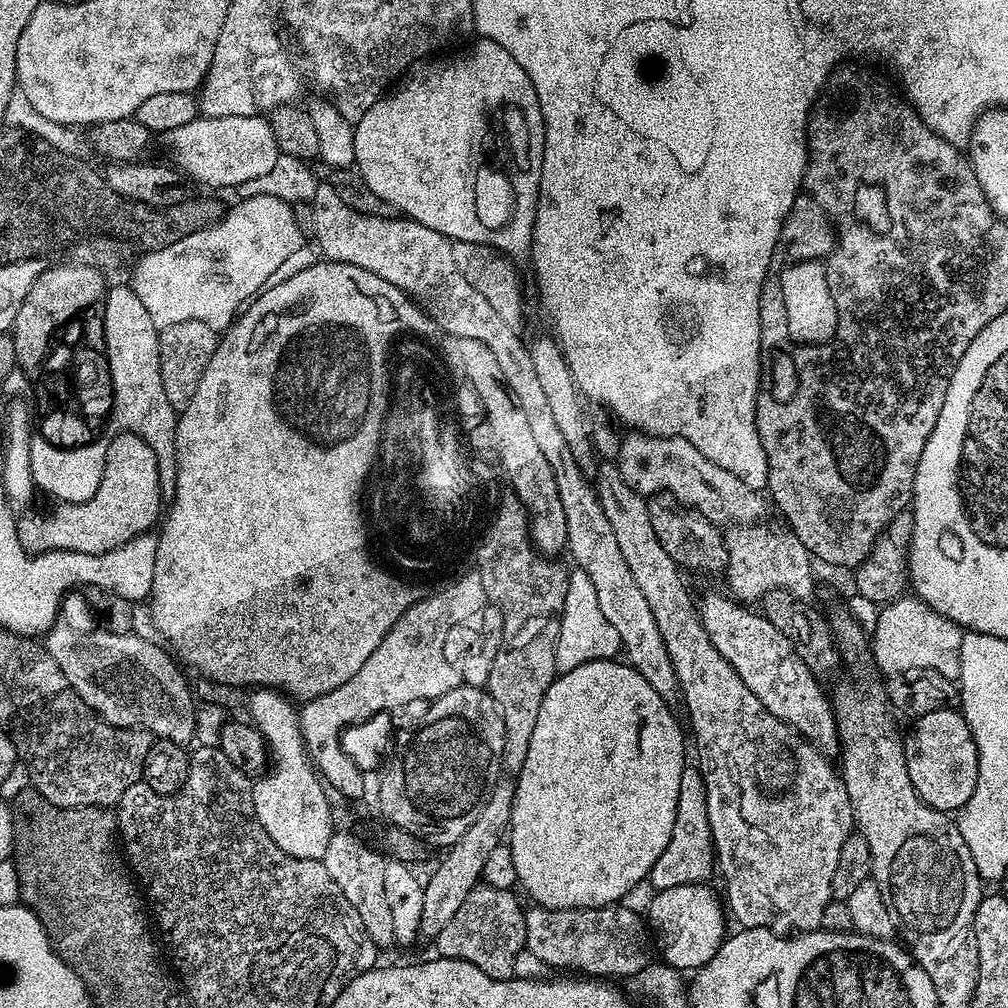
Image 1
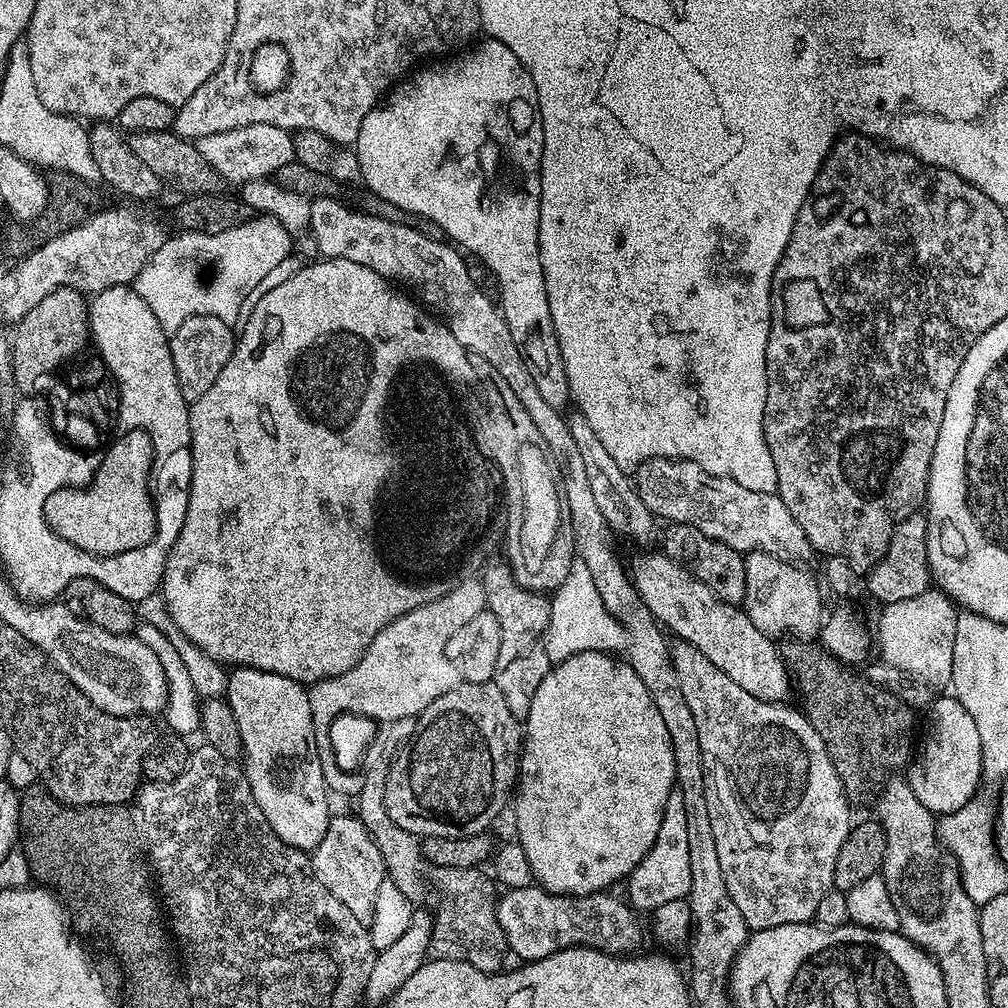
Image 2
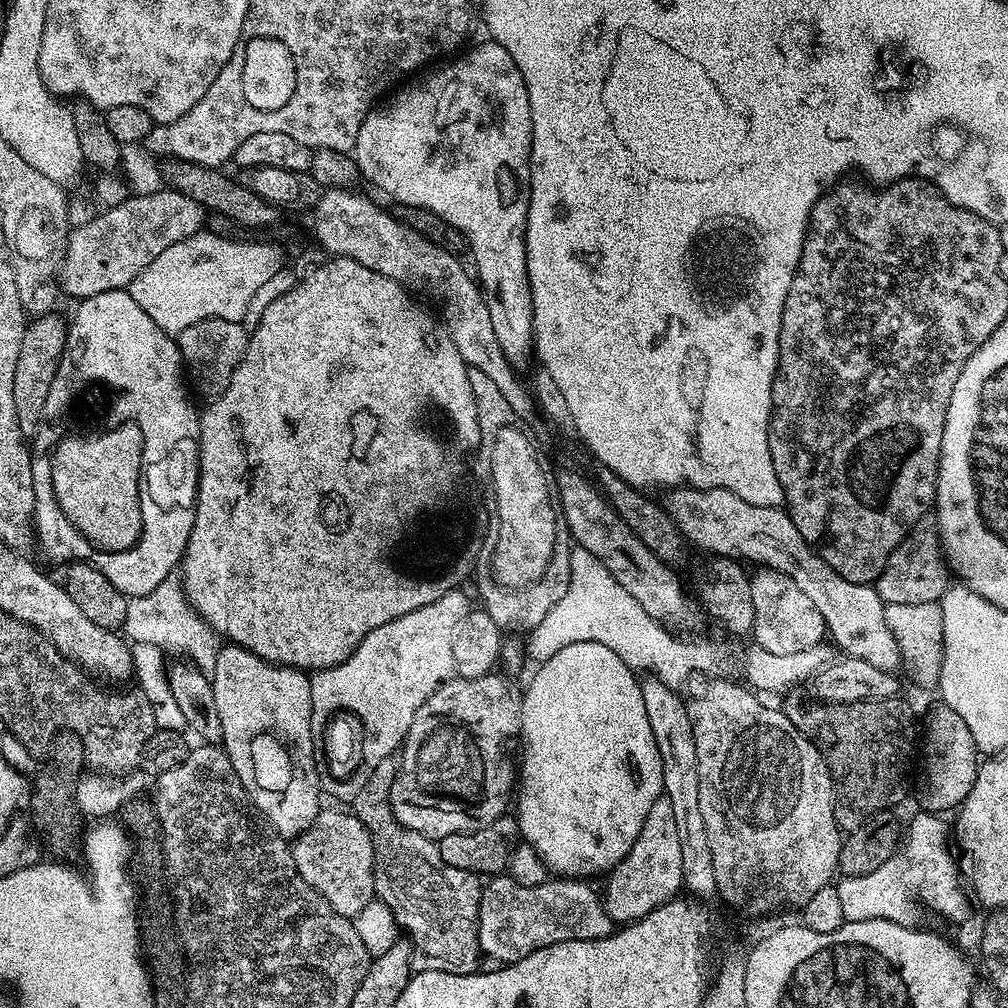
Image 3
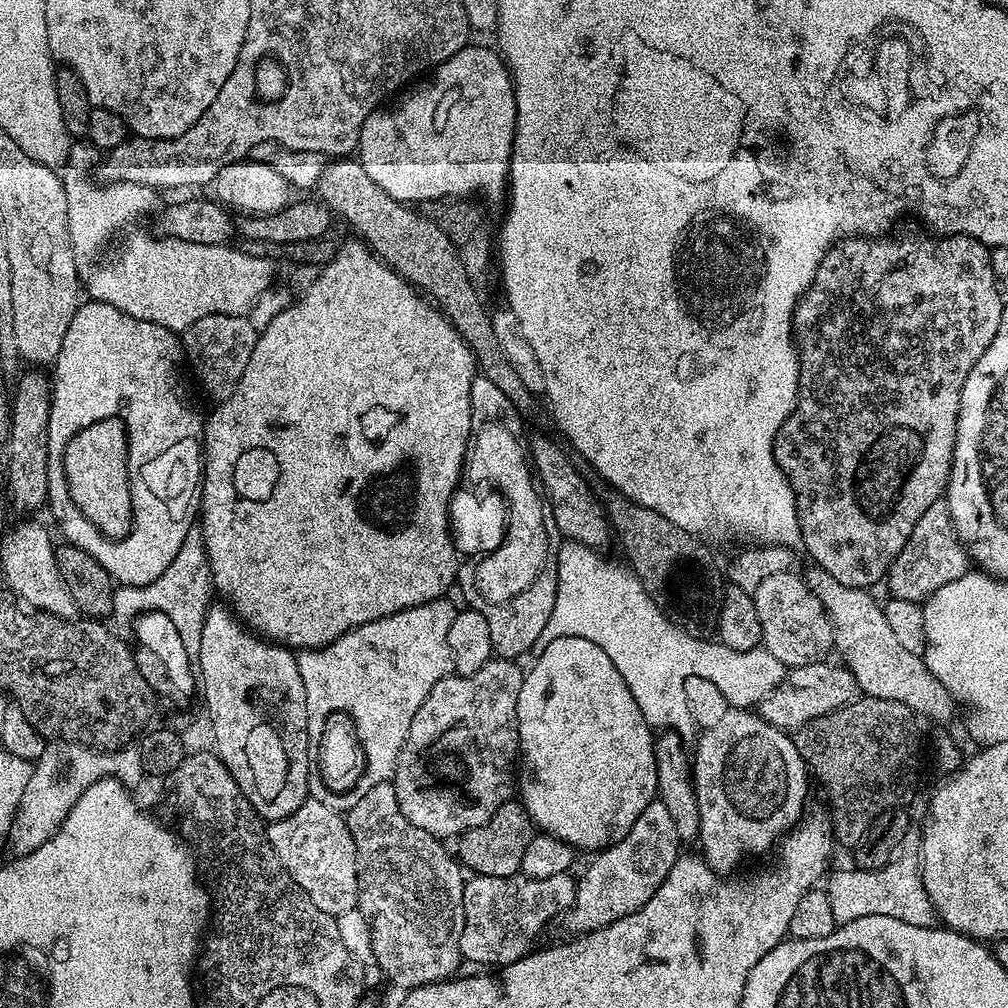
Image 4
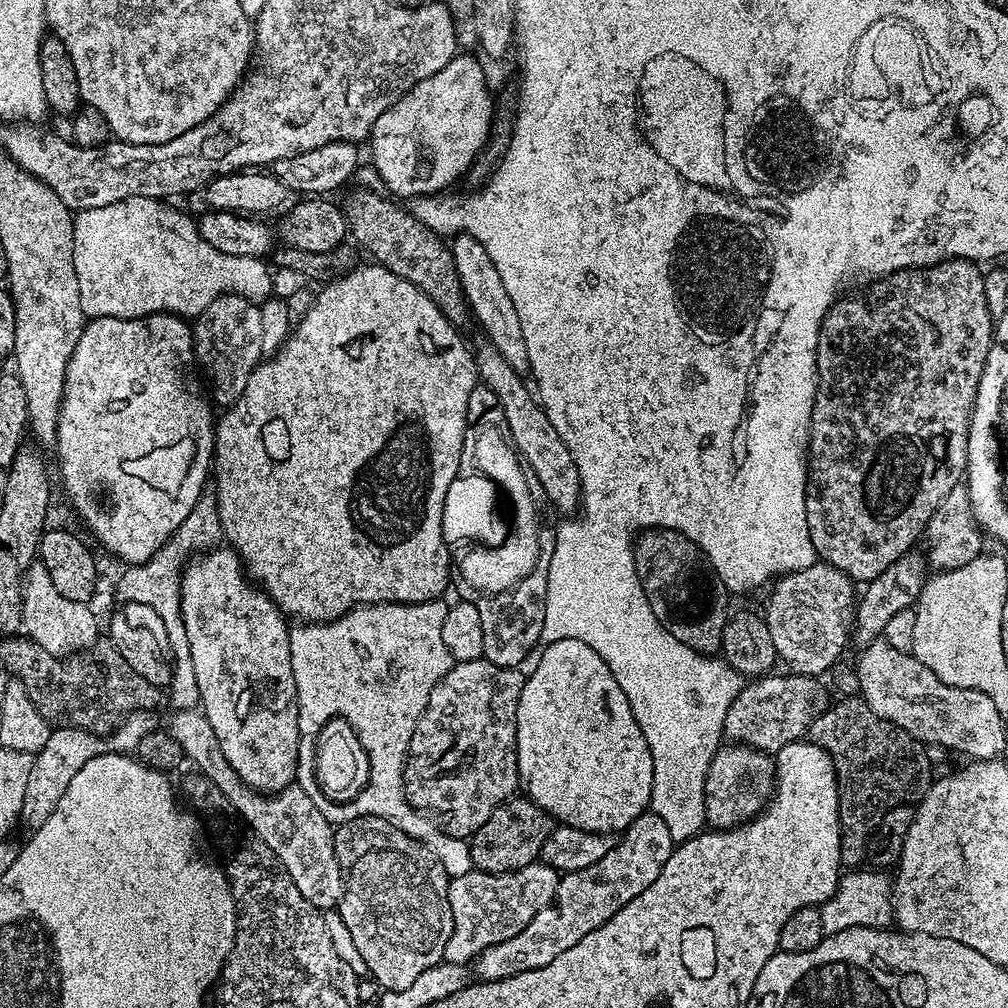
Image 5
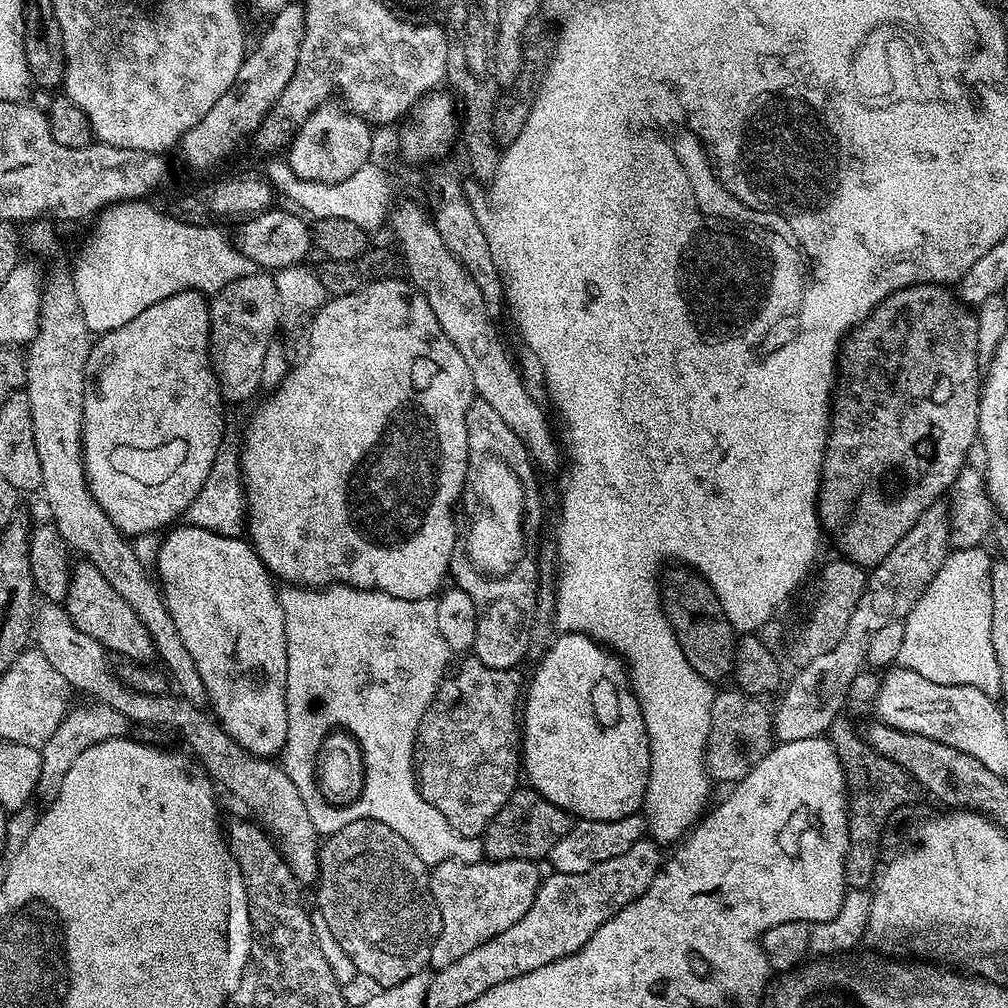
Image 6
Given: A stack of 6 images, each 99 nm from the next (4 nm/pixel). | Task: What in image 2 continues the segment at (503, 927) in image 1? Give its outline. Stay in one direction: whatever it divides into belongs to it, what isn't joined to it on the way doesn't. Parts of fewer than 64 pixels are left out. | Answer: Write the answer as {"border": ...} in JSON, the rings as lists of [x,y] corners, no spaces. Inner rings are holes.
{"border":[[[362,784],[362,788],[364,800],[356,796],[354,808],[360,821],[364,823],[364,829],[372,835],[372,841],[382,854],[387,875],[410,901],[420,899],[424,903],[421,905],[434,910],[431,955],[437,960],[466,962],[483,972],[500,971],[506,945],[504,931],[498,926],[496,917],[497,885],[491,879],[488,881],[480,868],[439,868],[428,864],[420,872],[420,864],[423,865],[425,859],[413,833],[396,827],[384,808],[384,797],[376,792],[376,788],[368,788],[368,784]]]}

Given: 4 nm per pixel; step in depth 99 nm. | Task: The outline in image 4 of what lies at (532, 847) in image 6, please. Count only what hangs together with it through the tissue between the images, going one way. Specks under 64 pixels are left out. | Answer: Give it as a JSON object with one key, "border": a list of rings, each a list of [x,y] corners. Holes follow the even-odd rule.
{"border":[[[519,799],[507,800],[482,826],[474,826],[460,833],[455,841],[454,856],[469,873],[490,878],[506,878],[520,872],[526,845],[534,835],[530,814]]]}

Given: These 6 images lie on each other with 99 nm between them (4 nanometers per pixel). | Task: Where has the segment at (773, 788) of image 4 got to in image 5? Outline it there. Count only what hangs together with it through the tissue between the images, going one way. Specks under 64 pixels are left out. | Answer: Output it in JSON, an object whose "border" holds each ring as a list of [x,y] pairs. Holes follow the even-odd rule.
{"border":[[[735,742],[722,746],[714,754],[710,770],[706,774],[704,809],[707,823],[716,830],[735,828],[738,824],[748,823],[765,803],[775,779],[776,766],[769,753]]]}

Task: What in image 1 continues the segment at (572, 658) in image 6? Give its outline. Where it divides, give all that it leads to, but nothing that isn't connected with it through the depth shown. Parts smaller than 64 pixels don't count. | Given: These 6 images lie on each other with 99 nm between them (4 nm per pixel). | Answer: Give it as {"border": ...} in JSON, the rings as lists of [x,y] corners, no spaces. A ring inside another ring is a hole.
{"border":[[[619,659],[611,660],[595,660],[594,662],[586,662],[582,666],[578,666],[569,672],[562,672],[552,681],[552,685],[546,690],[546,694],[542,698],[542,710],[538,710],[538,723],[534,725],[534,735],[530,738],[530,750],[526,750],[526,762],[522,762],[522,770],[515,777],[516,797],[514,798],[514,806],[512,807],[512,817],[510,818],[510,826],[508,827],[508,835],[506,843],[508,849],[514,854],[514,870],[519,887],[528,891],[528,896],[532,899],[533,905],[541,908],[553,908],[554,910],[570,910],[571,908],[601,908],[607,904],[620,904],[623,896],[627,894],[631,888],[636,888],[640,883],[649,879],[654,862],[658,862],[658,858],[662,858],[662,854],[666,850],[666,842],[670,842],[670,834],[674,830],[674,818],[678,814],[678,789],[682,786],[682,772],[686,765],[684,759],[684,736],[686,740],[686,732],[680,729],[680,724],[676,721],[673,709],[661,698],[658,690],[654,690],[654,686],[650,686],[650,682],[646,682],[646,678],[642,678],[642,674],[638,674],[638,670],[634,670],[631,664],[621,662]]]}

